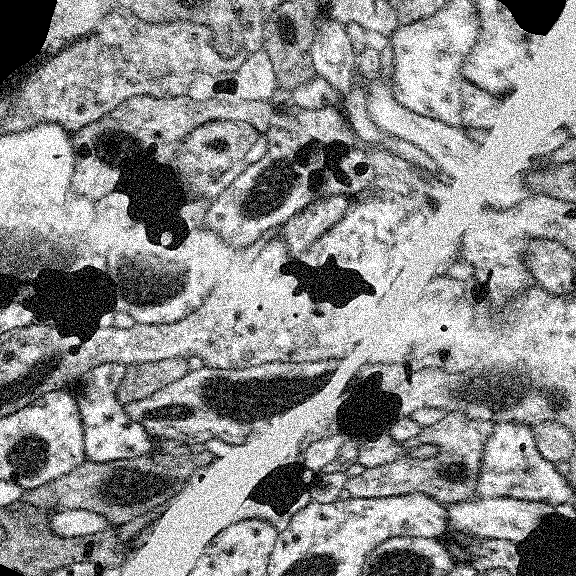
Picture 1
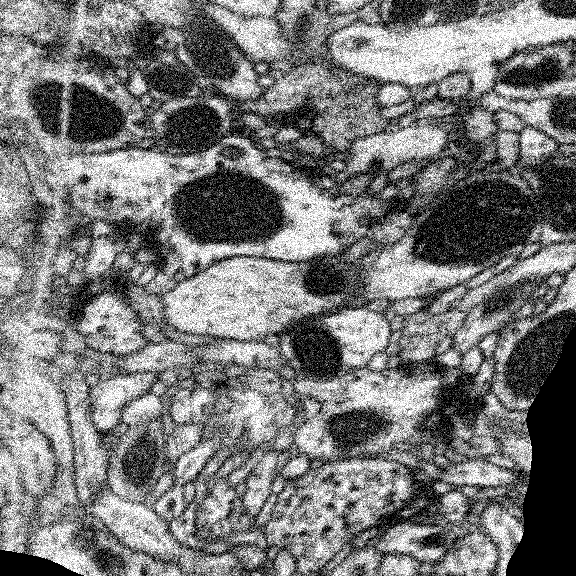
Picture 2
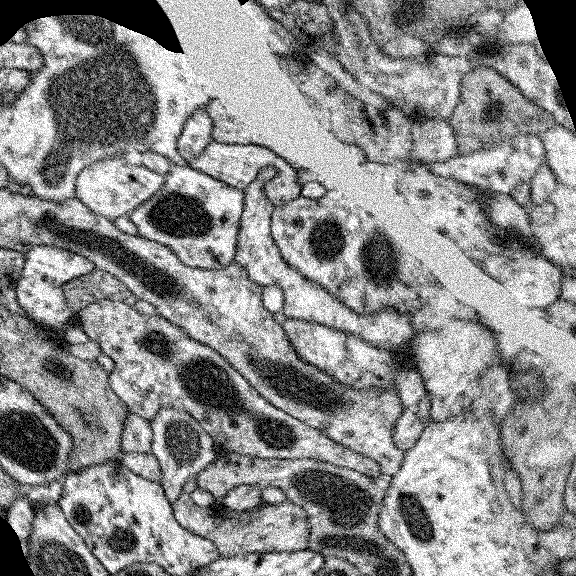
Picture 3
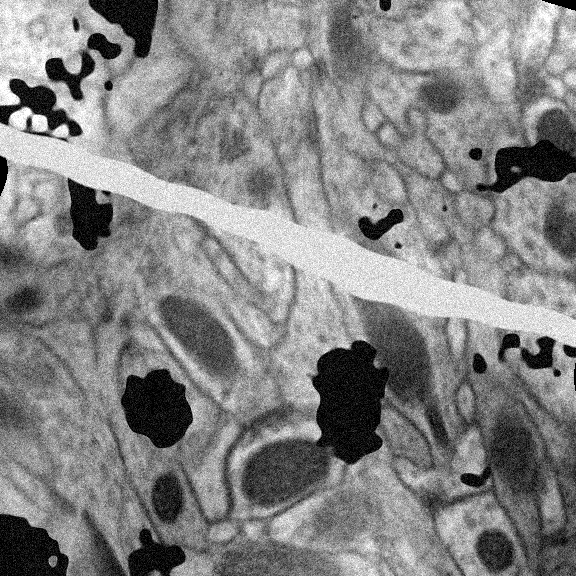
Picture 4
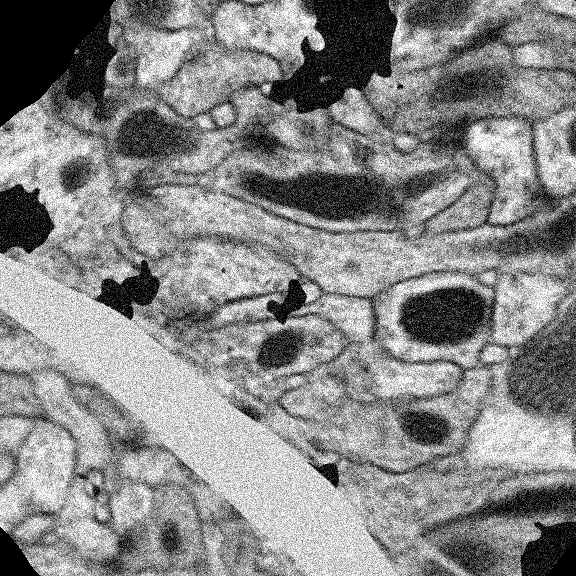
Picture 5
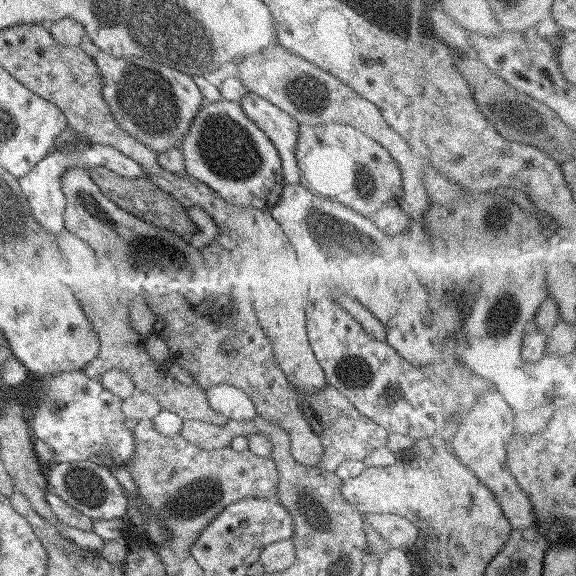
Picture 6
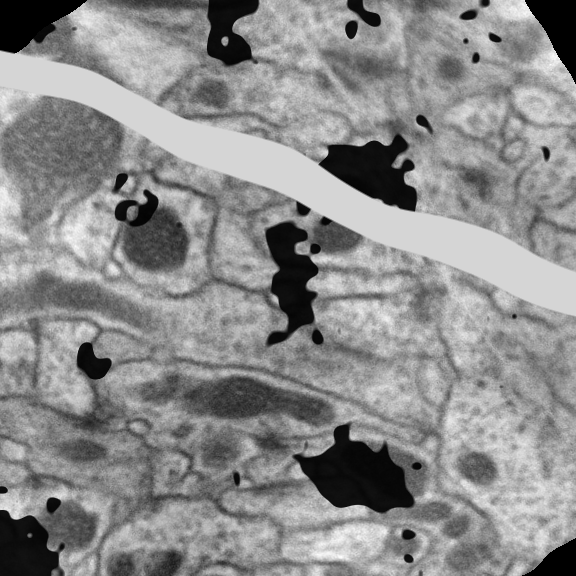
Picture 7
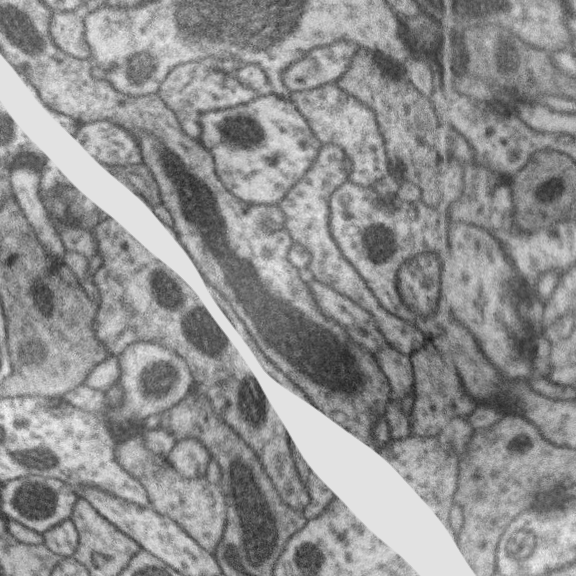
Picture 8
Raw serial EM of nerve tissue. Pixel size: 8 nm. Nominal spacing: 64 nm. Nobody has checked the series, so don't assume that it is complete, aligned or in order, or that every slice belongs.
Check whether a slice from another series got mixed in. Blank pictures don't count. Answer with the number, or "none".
2

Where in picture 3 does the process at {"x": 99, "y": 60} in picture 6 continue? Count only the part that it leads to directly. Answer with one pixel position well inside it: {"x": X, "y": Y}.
{"x": 110, "y": 189}

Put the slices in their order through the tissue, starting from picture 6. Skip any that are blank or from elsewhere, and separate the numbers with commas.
6, 4, 1, 5, 7, 3, 8

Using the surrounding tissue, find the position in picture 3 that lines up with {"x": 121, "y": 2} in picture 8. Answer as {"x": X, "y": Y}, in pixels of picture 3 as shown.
{"x": 10, "y": 114}

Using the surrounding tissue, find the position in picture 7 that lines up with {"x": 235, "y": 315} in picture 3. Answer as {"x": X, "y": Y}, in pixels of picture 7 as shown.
{"x": 245, "y": 328}

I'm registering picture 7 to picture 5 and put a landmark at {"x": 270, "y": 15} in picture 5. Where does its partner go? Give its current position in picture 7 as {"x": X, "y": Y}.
{"x": 211, "y": 551}

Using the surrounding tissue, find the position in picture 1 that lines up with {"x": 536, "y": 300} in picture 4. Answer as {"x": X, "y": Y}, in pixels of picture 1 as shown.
{"x": 252, "y": 543}

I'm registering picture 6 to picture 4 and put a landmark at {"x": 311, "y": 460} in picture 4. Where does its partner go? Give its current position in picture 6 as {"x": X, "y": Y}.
{"x": 218, "y": 161}

